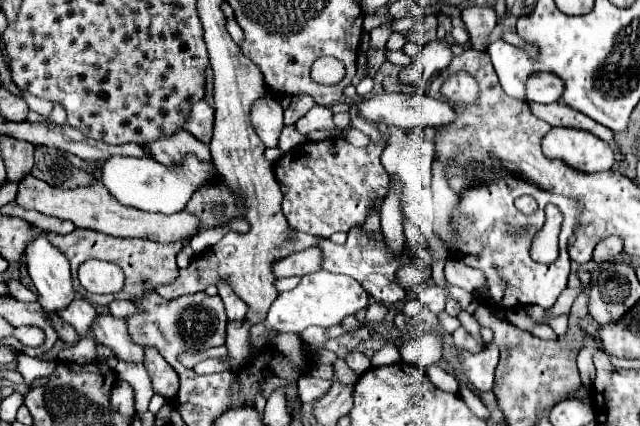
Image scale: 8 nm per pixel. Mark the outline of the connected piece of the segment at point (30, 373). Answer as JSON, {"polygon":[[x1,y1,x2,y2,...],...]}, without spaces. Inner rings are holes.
{"polygon":[[17,355,17,370,22,374,28,391,32,388,30,385,35,379,41,377,41,375,51,375,56,365,57,361,53,359]]}

